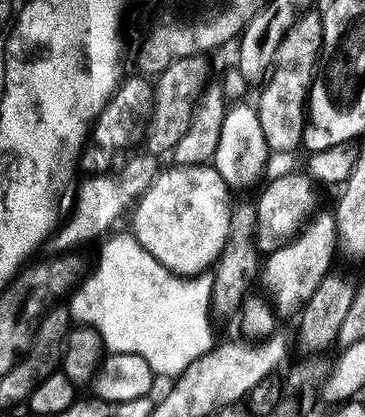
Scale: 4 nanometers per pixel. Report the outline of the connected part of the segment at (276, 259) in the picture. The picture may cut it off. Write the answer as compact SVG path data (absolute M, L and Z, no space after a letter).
M326 213L317 216L299 231L293 240L283 243L276 249L260 268L260 281L272 295L275 310L282 316L297 313L311 298L319 284L329 273L330 260L336 252L337 228L333 217Z

